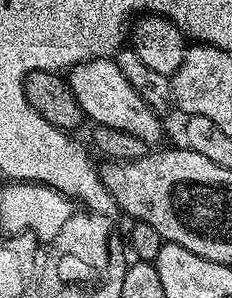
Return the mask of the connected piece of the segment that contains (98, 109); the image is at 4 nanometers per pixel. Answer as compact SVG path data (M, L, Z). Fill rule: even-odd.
M113 57L97 58L91 62L82 62L69 71L68 81L83 115L98 126L107 126L113 130L123 130L136 136L142 142L153 144L162 138L162 122L159 115L136 93L136 88L128 84L124 72L120 72Z

